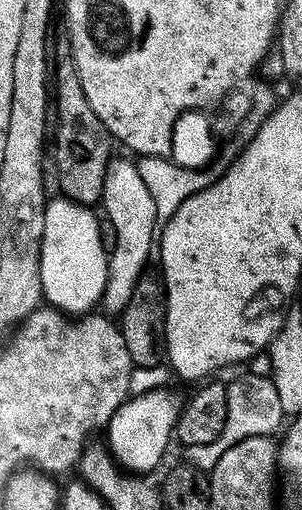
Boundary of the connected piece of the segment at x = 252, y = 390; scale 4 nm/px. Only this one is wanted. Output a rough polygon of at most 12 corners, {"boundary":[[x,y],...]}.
{"boundary":[[269,375],[226,384],[228,418],[216,442],[189,449],[209,470],[236,442],[273,437],[284,424]]}

